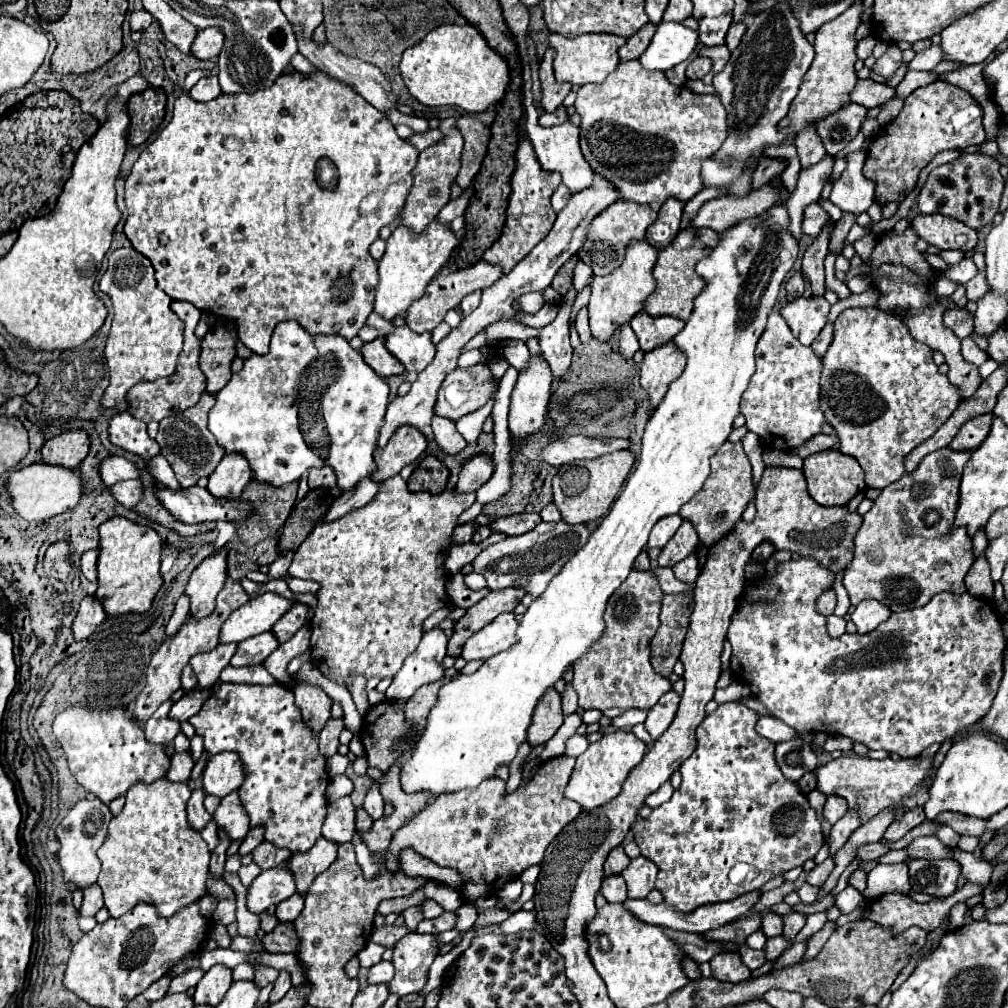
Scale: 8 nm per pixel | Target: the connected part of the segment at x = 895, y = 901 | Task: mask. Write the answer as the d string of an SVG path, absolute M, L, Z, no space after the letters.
M966 883L962 889L958 889L956 893L952 893L952 895L946 897L946 899L936 899L936 901L930 901L930 903L916 903L912 897L906 897L906 895L900 895L900 893L888 893L888 895L882 895L882 897L878 897L878 899L872 901L870 913L866 915L866 919L872 919L872 921L880 923L882 927L890 927L894 933L900 933L900 931L904 931L904 929L908 929L908 927L912 927L912 925L922 927L922 929L926 929L926 931L932 931L932 929L936 929L936 927L942 923L942 919L950 913L950 909L952 909L954 903L966 901L968 897L978 895L978 893L982 893L982 887L972 885L972 883Z

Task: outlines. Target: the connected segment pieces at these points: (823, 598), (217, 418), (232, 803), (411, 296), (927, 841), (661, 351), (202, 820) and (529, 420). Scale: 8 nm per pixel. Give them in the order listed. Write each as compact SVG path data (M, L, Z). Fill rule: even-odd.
M828 589L818 597L816 611L822 613L822 615L832 615L834 607L836 607L836 593L834 593L834 589Z
M284 321L274 329L270 351L246 359L242 371L234 373L228 385L216 393L216 405L210 411L208 429L226 453L238 451L246 455L258 481L278 487L300 479L310 467L330 465L336 471L340 493L346 493L376 471L372 451L386 413L388 393L386 379L376 375L376 371L364 361L362 353L352 349L344 337L312 335L296 321Z
M232 791L222 799L214 813L214 821L218 823L220 829L228 831L232 841L242 841L250 829L250 817L244 805L240 803L238 791Z
M432 221L420 235L412 235L406 227L396 227L388 239L388 247L384 257L378 263L380 283L376 287L374 313L384 317L386 321L394 321L398 315L404 317L408 307L424 295L426 285L442 271L452 249L458 245L458 239L450 231L448 225L440 225Z
M916 837L906 849L906 865L912 861L912 859L948 859L950 853L948 853L948 847L944 843L940 843L936 837Z
M672 341L644 353L644 361L640 365L640 385L648 393L650 411L662 403L670 383L682 375L684 365L686 359Z
M198 785L192 791L192 797L188 801L188 821L192 823L192 827L196 827L198 831L210 821L210 813L204 809L204 797L206 793L202 791L202 787Z
M532 353L530 359L528 359L528 365L526 369L520 371L518 375L518 381L514 385L514 391L512 391L512 401L510 401L510 417L508 417L508 429L510 429L510 435L512 439L520 439L520 437L526 437L526 435L532 435L536 433L542 425L544 425L544 415L546 415L546 405L548 405L548 399L552 395L550 391L550 385L552 385L552 369L546 361L546 357L542 353Z

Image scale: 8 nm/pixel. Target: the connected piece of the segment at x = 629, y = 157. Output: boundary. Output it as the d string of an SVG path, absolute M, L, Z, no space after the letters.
M638 59L620 63L604 83L582 85L574 107L582 117L580 147L588 165L610 183L616 179L622 199L640 205L648 203L650 207L656 207L656 211L668 197L690 201L698 191L702 191L702 161L720 149L720 143L728 131L724 107L718 95L698 95L684 85L674 85L668 81L664 71L644 69Z

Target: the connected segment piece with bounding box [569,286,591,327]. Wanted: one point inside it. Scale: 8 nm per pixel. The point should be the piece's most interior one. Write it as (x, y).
(582, 299)

